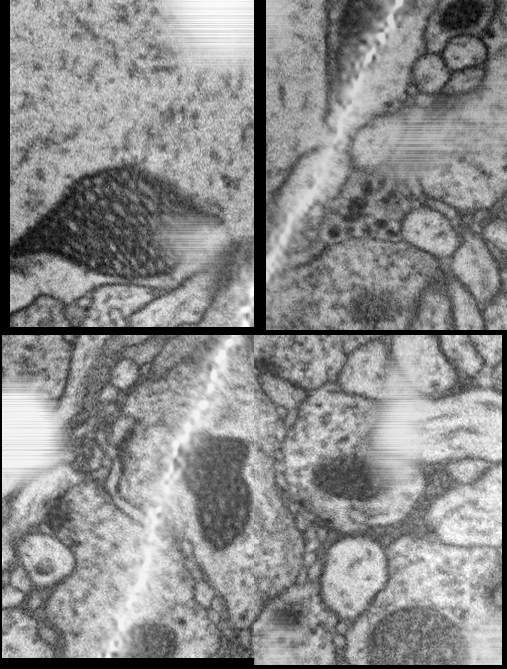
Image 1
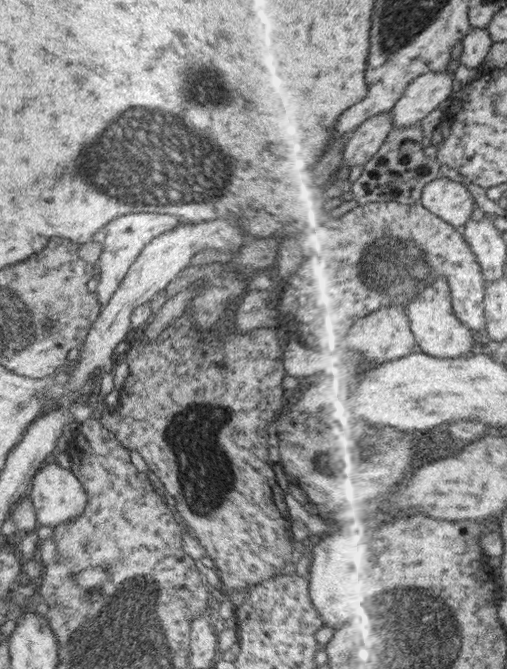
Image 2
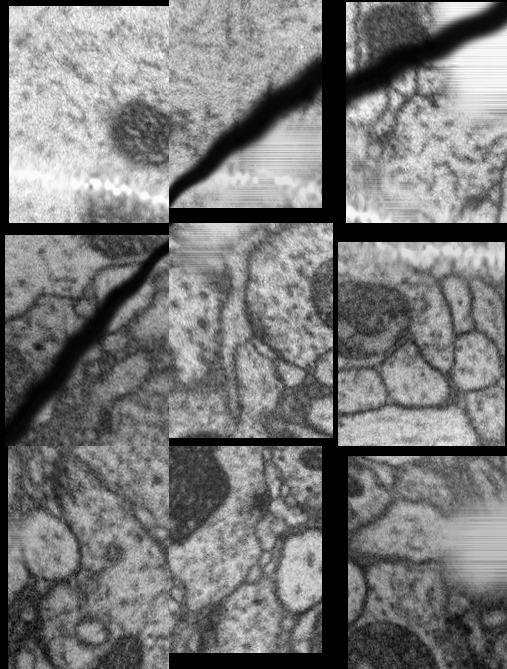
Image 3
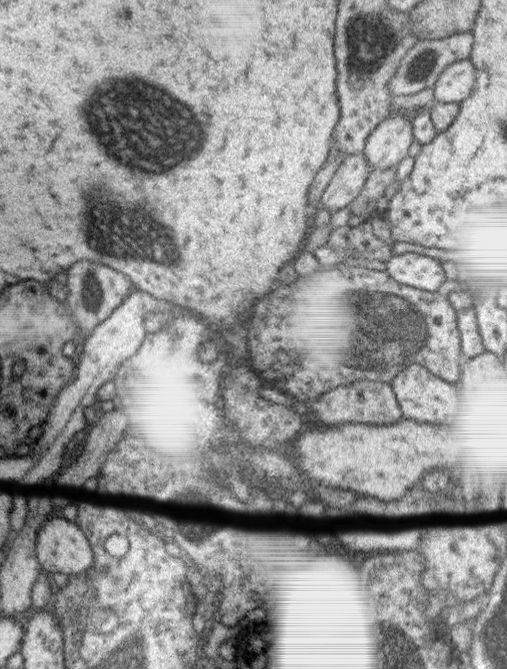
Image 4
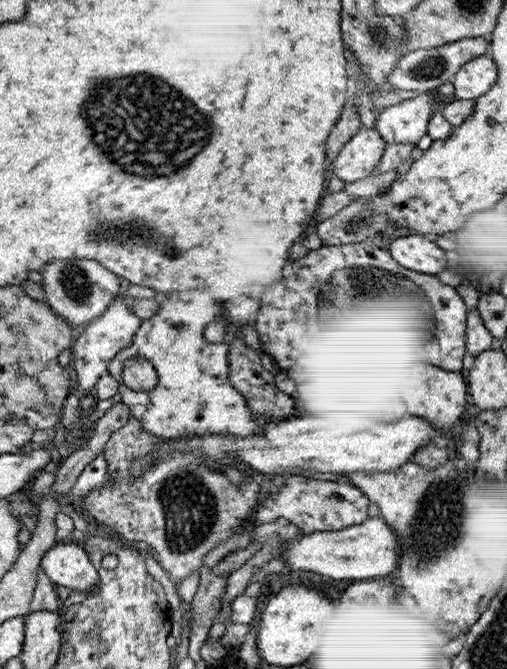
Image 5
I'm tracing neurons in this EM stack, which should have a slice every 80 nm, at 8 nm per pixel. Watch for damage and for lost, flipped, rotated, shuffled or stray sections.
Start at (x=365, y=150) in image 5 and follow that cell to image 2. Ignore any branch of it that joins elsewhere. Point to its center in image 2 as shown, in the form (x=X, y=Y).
(x=363, y=146)

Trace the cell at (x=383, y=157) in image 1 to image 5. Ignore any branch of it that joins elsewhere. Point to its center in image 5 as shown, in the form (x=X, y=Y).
(x=405, y=123)

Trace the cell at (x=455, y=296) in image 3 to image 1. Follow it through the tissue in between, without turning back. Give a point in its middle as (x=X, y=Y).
(x=473, y=263)

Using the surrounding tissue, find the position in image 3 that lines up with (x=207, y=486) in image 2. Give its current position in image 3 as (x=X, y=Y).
(x=192, y=507)

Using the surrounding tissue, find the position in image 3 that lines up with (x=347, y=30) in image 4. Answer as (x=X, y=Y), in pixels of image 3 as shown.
(x=369, y=28)

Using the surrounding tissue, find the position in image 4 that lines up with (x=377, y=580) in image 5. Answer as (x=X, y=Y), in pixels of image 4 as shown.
(x=390, y=554)

